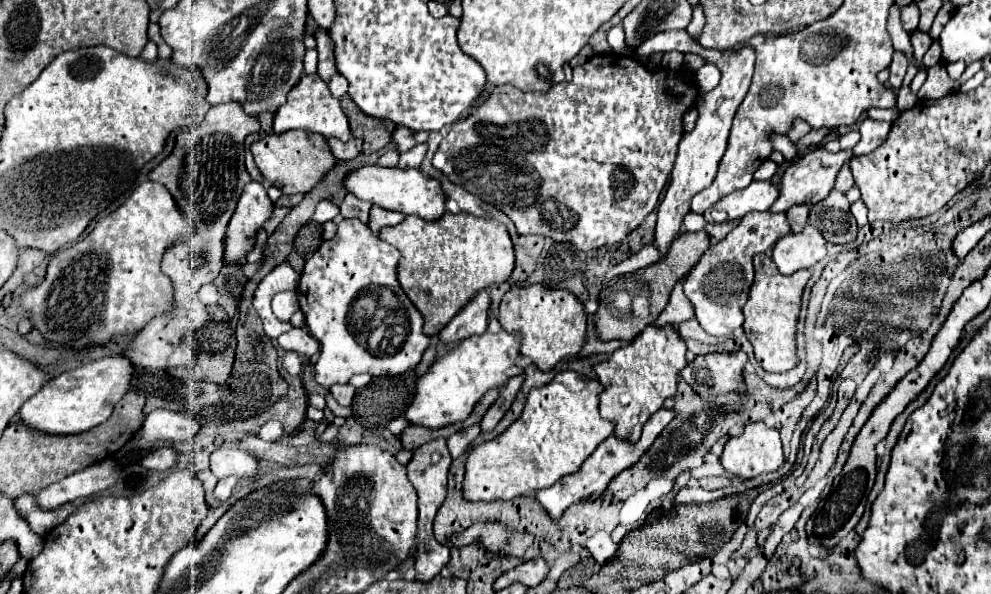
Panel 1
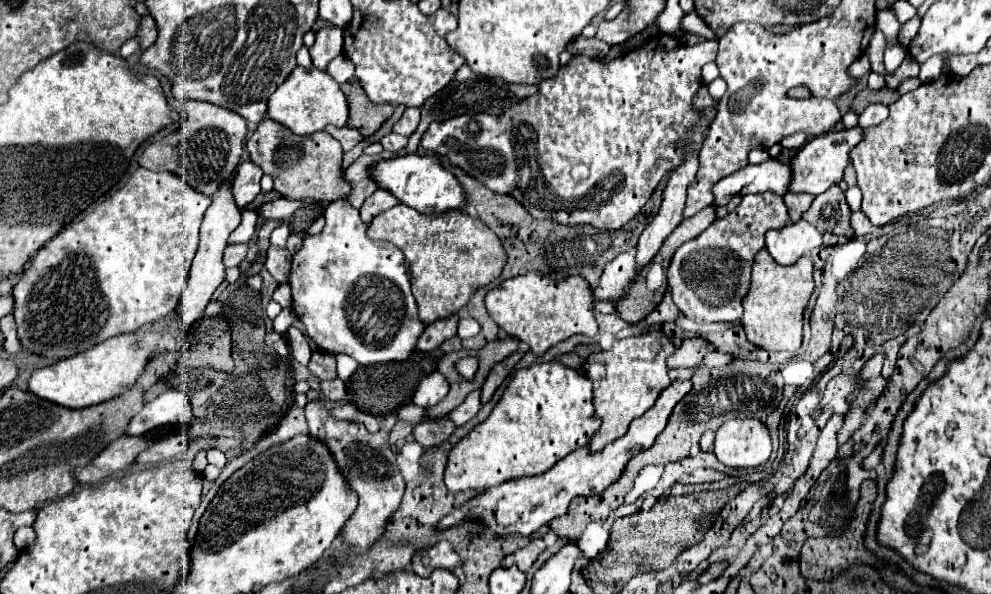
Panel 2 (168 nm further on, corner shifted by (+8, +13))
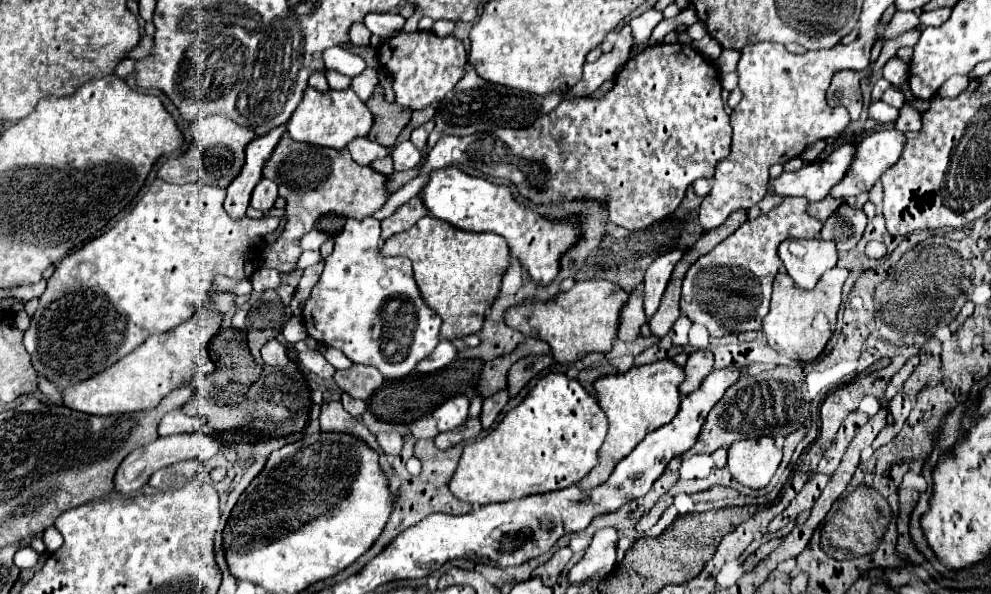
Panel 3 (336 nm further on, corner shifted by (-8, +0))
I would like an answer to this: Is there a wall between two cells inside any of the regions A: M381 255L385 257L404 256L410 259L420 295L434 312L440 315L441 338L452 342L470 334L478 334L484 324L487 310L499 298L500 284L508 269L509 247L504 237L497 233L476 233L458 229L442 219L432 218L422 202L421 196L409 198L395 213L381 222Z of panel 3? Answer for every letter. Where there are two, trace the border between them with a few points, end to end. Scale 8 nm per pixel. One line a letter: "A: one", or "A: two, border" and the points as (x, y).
A: two, border (428, 214), (422, 216), (409, 228), (396, 232), (382, 241)

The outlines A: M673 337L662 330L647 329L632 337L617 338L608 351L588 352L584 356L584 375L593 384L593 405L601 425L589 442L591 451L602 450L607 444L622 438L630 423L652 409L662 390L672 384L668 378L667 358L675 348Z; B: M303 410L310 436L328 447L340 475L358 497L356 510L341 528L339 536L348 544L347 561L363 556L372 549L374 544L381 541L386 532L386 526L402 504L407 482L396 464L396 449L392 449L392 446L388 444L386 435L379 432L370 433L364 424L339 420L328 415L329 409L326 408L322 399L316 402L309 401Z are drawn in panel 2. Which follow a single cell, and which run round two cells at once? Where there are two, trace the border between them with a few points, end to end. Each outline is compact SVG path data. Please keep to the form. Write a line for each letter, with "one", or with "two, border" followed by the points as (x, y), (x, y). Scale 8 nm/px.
A: one
B: one

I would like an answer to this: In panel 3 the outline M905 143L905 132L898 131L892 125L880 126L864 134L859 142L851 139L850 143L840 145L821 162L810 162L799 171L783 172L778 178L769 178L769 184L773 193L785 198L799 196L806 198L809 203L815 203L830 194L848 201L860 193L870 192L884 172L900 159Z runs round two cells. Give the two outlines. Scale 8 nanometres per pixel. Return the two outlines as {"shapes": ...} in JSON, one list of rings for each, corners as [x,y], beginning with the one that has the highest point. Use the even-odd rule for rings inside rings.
{"shapes":[[[[888,125],[888,127],[880,126],[877,130],[864,134],[862,139],[857,142],[856,158],[853,159],[848,174],[840,180],[840,183],[832,187],[829,194],[848,201],[853,196],[860,195],[860,193],[870,192],[875,183],[881,180],[884,172],[893,167],[893,164],[900,159],[904,152],[905,143],[905,132],[898,131],[892,125]]],[[[851,139],[821,162],[810,162],[799,171],[783,172],[778,178],[769,178],[771,190],[785,198],[799,196],[809,203],[820,201],[848,174],[856,158],[856,149],[857,142]]]]}

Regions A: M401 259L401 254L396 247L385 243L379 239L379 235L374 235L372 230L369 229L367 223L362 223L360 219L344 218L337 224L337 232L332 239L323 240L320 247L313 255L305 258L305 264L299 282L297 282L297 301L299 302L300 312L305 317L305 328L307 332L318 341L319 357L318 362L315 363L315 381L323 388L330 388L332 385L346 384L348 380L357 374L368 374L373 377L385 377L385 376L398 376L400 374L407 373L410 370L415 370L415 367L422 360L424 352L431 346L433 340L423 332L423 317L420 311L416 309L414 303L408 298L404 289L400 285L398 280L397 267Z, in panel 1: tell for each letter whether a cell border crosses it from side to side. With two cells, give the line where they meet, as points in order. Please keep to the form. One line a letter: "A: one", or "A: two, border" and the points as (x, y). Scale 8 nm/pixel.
A: one

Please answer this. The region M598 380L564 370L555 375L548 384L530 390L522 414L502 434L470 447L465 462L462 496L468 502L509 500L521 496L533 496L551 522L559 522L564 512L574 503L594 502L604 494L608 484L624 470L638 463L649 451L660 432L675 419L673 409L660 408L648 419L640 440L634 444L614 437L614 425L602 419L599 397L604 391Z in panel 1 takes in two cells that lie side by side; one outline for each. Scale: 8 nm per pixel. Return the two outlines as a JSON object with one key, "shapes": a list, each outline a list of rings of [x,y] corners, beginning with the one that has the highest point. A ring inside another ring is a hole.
{"shapes":[[[[564,370],[548,384],[530,390],[522,414],[502,434],[470,447],[465,462],[462,496],[468,502],[509,500],[521,496],[534,496],[536,491],[552,487],[564,476],[579,471],[582,463],[592,455],[600,443],[613,435],[614,425],[602,419],[599,397],[604,391],[598,380]]],[[[660,408],[651,418],[648,419],[642,430],[640,440],[634,444],[628,444],[627,441],[614,437],[608,437],[600,446],[593,451],[592,455],[582,463],[579,471],[564,476],[554,483],[552,487],[548,487],[541,491],[536,491],[533,498],[537,502],[537,506],[541,507],[551,522],[559,522],[564,512],[568,510],[574,503],[594,502],[604,494],[604,490],[608,488],[608,484],[612,479],[616,478],[624,470],[638,463],[640,458],[649,451],[656,438],[659,438],[660,432],[675,419],[675,412],[673,409]]]]}

